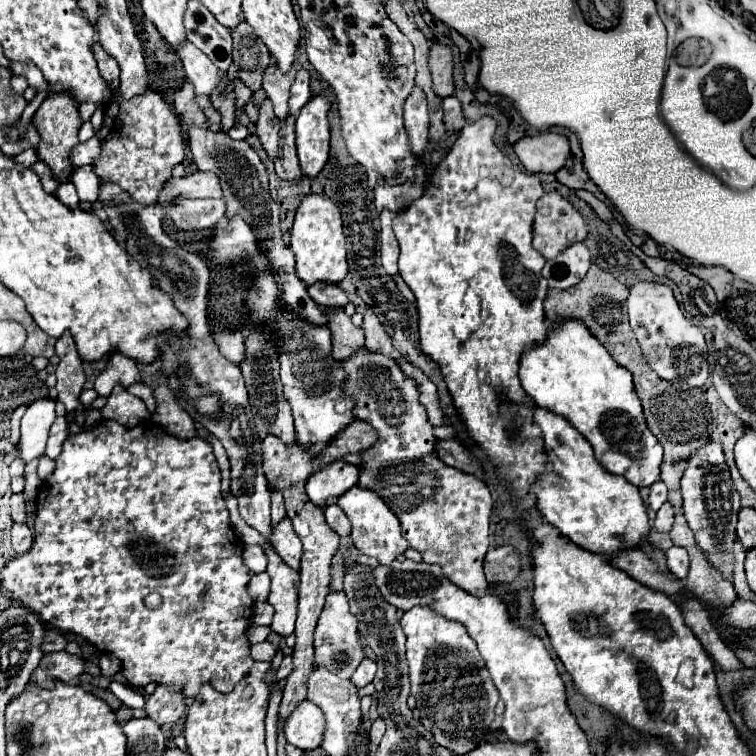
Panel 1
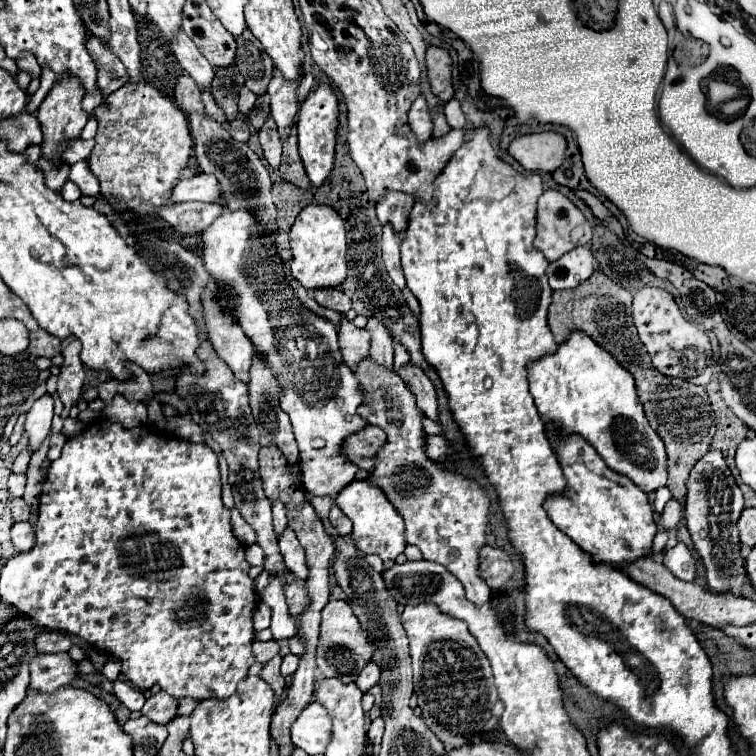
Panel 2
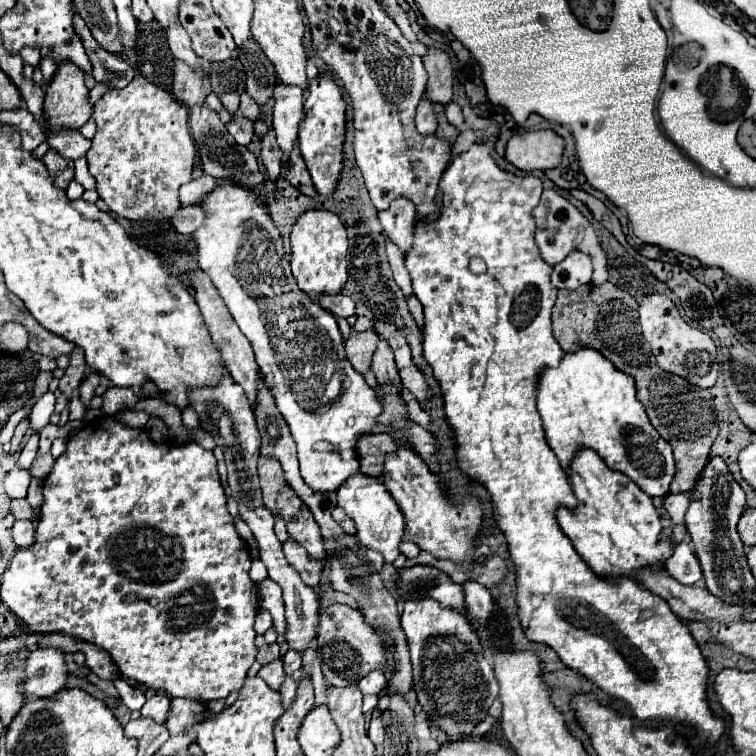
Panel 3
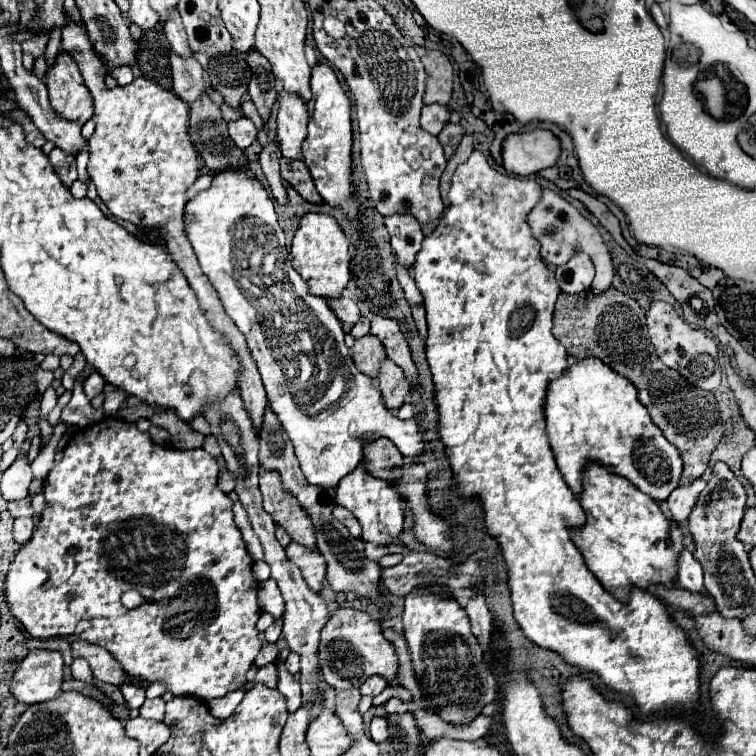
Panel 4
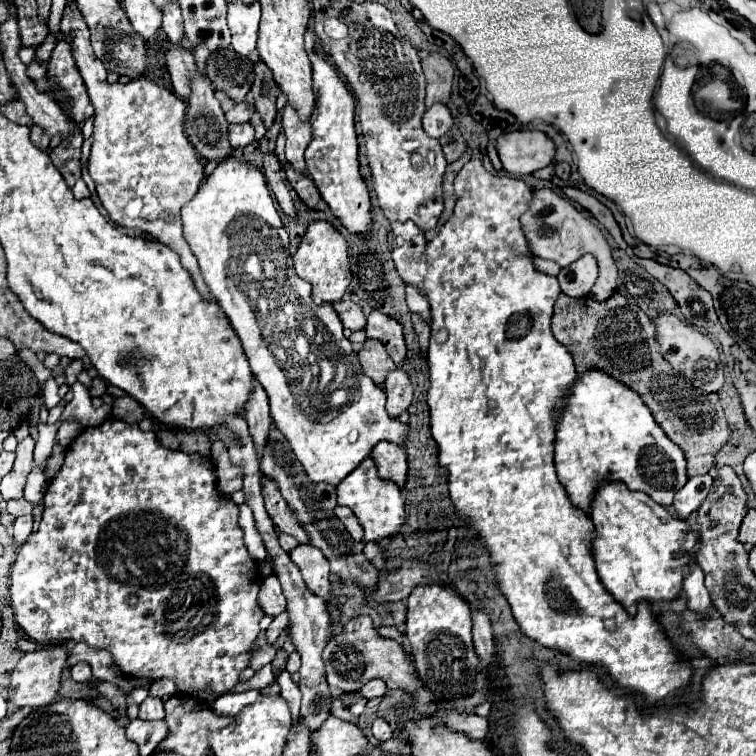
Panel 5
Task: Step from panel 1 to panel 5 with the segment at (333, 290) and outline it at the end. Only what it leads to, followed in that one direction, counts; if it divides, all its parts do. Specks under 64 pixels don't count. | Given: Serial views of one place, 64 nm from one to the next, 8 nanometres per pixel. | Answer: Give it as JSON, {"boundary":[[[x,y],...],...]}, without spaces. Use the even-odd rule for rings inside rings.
{"boundary":[[[342,300],[342,302],[336,302],[332,304],[336,314],[340,316],[344,328],[348,330],[362,330],[366,326],[366,316],[362,312],[362,308],[350,300]]]}

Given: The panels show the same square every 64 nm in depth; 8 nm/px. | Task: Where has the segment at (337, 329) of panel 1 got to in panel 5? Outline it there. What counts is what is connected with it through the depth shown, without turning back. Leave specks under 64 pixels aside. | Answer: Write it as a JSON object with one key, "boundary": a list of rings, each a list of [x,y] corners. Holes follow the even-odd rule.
{"boundary":[[[366,340],[364,348],[358,352],[358,360],[362,364],[362,370],[366,376],[374,380],[374,384],[382,386],[386,380],[386,374],[390,370],[396,370],[396,362],[388,356],[386,348],[378,340]]]}

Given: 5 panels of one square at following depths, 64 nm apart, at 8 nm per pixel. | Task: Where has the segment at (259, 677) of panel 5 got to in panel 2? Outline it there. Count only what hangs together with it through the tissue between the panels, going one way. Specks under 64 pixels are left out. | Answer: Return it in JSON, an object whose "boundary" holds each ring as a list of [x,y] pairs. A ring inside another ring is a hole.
{"boundary":[[[274,656],[270,660],[270,664],[266,664],[264,672],[260,672],[260,678],[274,688],[276,707],[280,704],[280,694],[282,694],[284,684],[286,684],[286,680],[280,674],[280,664],[282,664],[282,656]]]}

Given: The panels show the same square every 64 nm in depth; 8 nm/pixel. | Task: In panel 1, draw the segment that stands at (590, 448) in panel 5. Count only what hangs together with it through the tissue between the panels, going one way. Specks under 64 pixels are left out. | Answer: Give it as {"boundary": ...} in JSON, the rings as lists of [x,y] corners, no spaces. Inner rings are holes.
{"boundary":[[[570,320],[550,326],[548,340],[522,356],[520,380],[536,406],[566,418],[592,444],[596,458],[608,472],[624,476],[638,488],[650,488],[660,480],[662,444],[646,426],[632,374],[612,360],[582,322]]]}

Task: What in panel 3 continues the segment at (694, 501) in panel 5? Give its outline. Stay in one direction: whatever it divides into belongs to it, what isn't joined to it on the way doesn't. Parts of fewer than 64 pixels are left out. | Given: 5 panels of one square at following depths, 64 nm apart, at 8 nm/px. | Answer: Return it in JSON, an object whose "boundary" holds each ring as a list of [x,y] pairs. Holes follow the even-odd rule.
{"boundary":[[[692,490],[688,492],[680,492],[680,494],[668,494],[666,500],[664,500],[664,508],[672,520],[672,524],[682,524],[684,522],[684,514],[690,506],[690,496],[692,496]]]}

